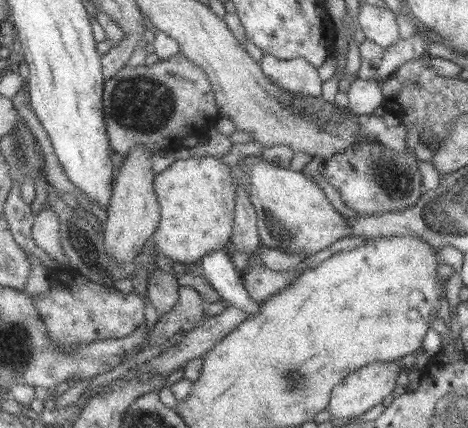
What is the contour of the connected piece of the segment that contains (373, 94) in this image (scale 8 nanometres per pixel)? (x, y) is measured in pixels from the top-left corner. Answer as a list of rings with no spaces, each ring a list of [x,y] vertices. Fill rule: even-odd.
[[[356,78],[347,93],[347,109],[357,116],[372,115],[377,107],[383,105],[384,95],[377,79]]]

